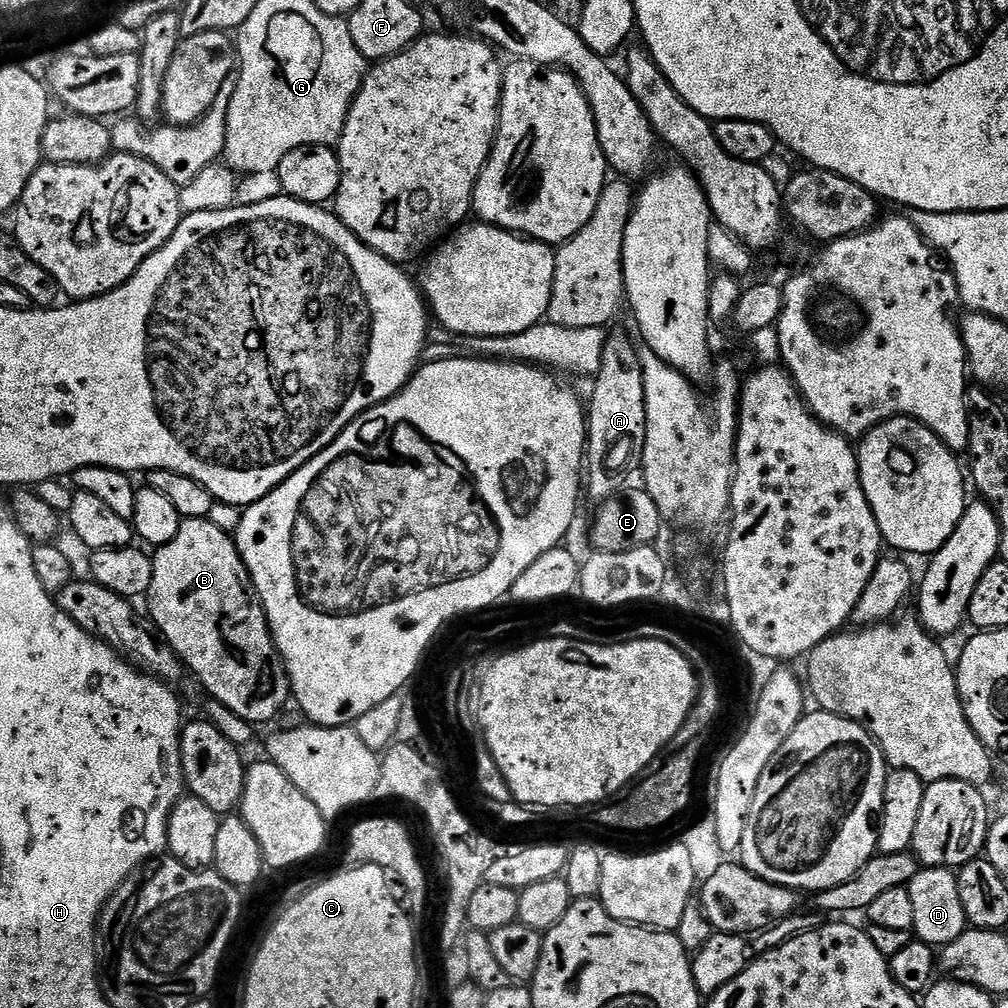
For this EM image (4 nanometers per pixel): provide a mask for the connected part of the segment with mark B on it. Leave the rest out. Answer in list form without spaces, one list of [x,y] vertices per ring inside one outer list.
[[[181,519],[178,534],[155,549],[152,569],[154,578],[150,578],[146,597],[147,615],[156,625],[164,643],[176,651],[185,669],[200,679],[201,686],[208,691],[211,699],[238,714],[238,718],[249,720],[253,726],[274,719],[283,710],[284,703],[287,700],[289,703],[292,684],[235,539],[214,526],[210,519]]]

